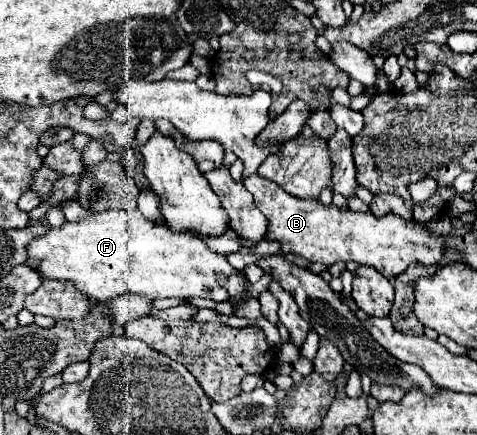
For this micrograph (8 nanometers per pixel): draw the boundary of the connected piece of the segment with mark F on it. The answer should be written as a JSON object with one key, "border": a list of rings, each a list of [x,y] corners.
{"border":[[[105,210],[95,212],[91,218],[77,224],[65,222],[63,228],[51,228],[45,236],[33,240],[29,244],[29,256],[39,260],[37,270],[41,270],[47,278],[75,282],[81,292],[99,300],[101,304],[107,304],[111,298],[123,294],[147,296],[149,300],[199,296],[213,302],[227,302],[229,292],[225,290],[223,280],[227,280],[231,274],[243,276],[243,272],[235,270],[221,254],[211,252],[199,234],[191,234],[189,230],[167,230],[167,224],[151,222],[139,210]]]}

